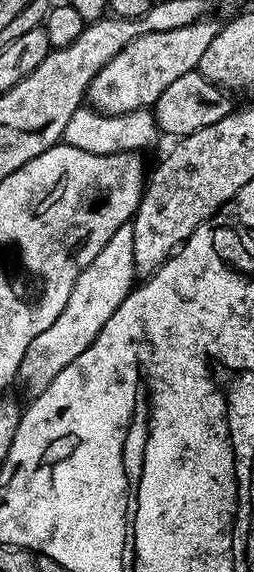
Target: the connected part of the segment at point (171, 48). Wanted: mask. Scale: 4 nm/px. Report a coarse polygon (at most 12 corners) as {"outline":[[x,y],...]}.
{"outline":[[207,17],[132,41],[88,88],[103,115],[153,108],[196,71]]}

